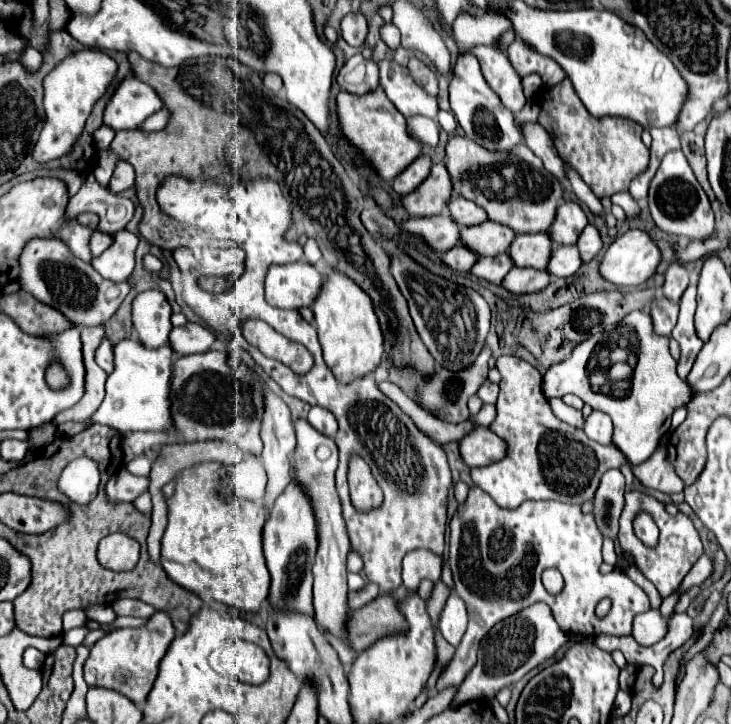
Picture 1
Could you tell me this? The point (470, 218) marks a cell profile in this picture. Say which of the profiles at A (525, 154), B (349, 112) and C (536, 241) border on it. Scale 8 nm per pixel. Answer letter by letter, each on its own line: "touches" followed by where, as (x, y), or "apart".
A: touches (475, 204)
B: apart
C: apart

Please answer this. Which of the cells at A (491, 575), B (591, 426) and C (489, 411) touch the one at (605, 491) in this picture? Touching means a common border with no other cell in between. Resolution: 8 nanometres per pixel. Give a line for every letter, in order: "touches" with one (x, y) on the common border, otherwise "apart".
A: touches (597, 525)
B: apart
C: apart

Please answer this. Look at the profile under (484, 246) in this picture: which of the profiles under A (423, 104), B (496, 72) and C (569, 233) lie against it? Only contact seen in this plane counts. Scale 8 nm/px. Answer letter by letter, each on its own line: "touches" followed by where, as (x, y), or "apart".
A: apart
B: apart
C: apart

